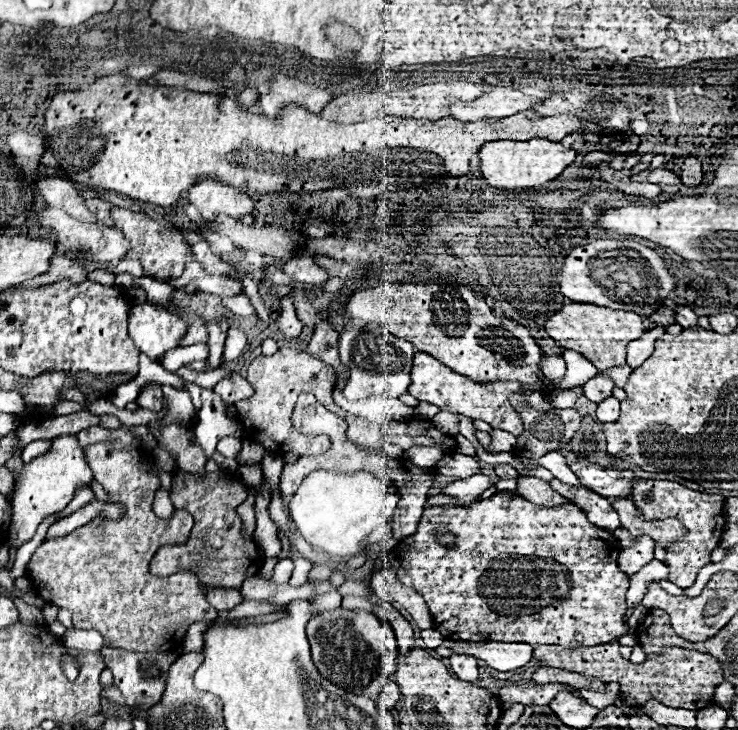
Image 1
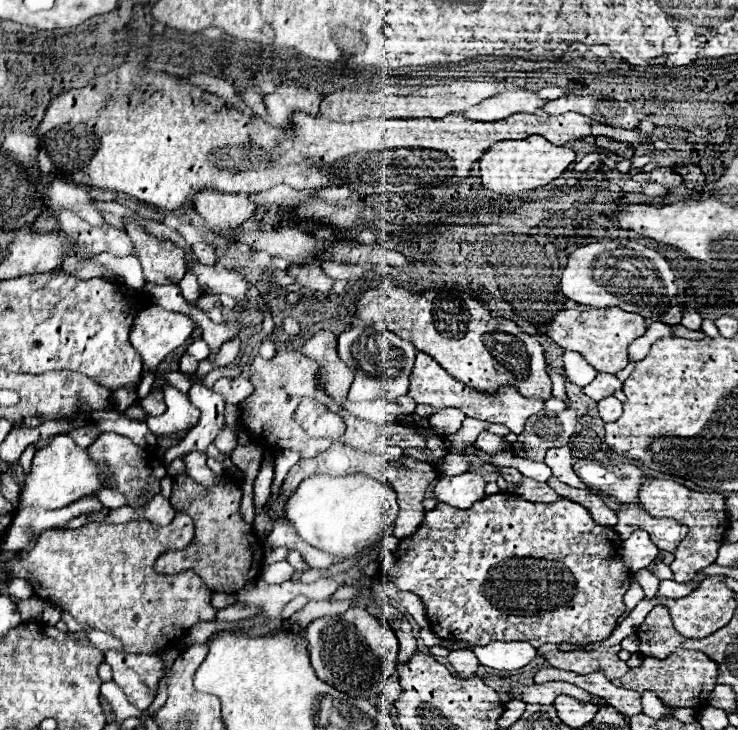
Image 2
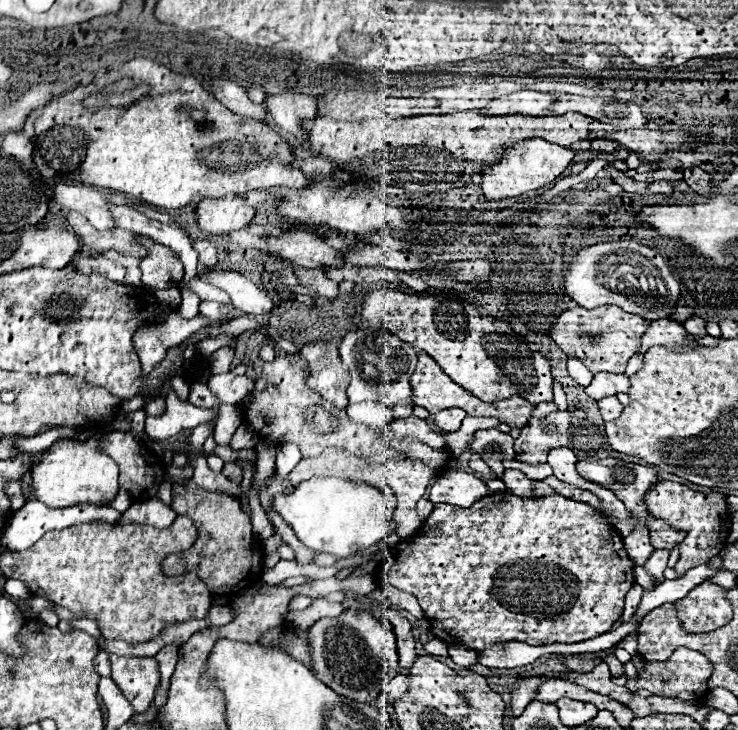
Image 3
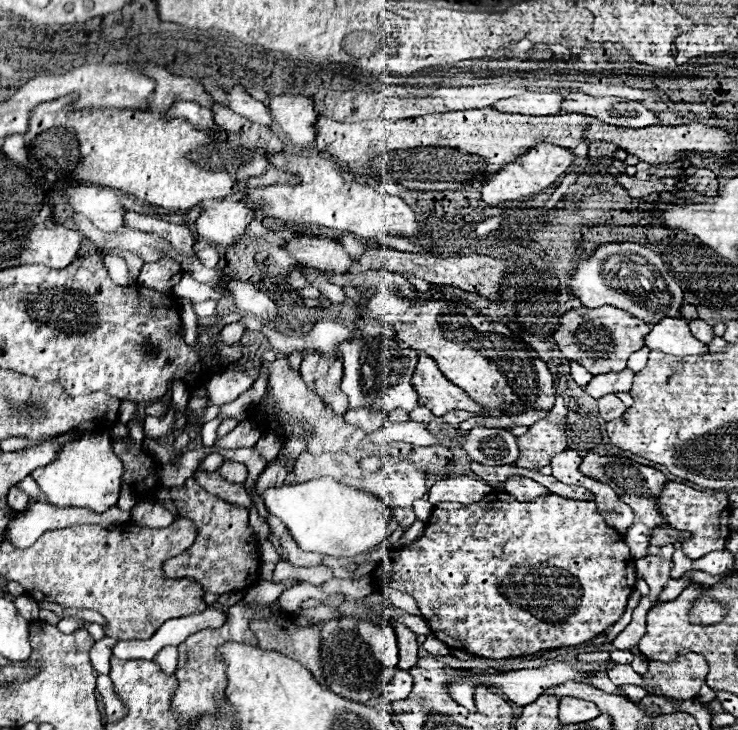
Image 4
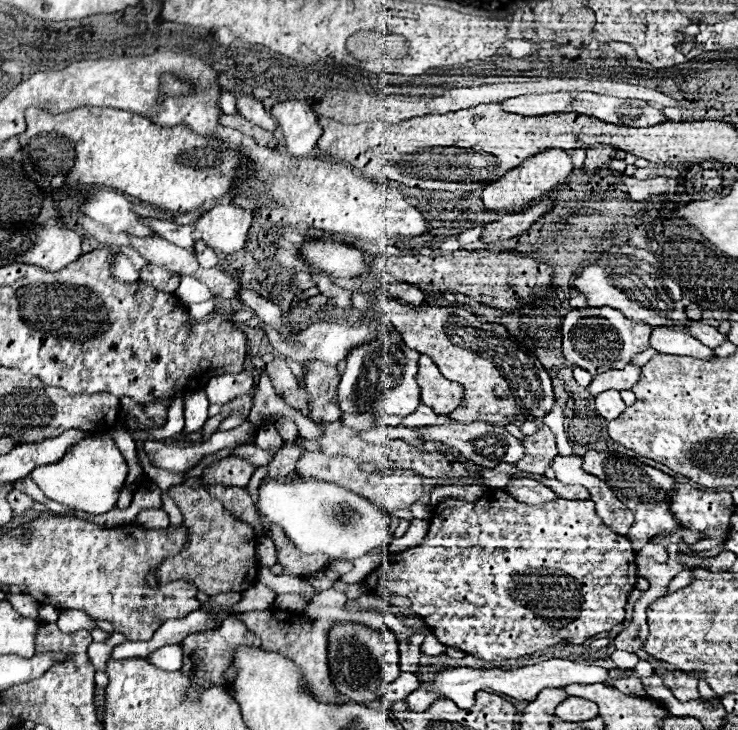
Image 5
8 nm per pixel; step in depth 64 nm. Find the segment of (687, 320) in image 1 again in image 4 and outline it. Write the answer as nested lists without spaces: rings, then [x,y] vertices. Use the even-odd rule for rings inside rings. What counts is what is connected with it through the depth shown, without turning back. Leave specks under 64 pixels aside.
[[[692,320],[692,322],[688,322],[688,326],[690,326],[692,336],[698,338],[700,342],[704,342],[704,344],[708,344],[708,342],[714,338],[714,334],[712,334],[712,326],[706,324],[704,320]]]

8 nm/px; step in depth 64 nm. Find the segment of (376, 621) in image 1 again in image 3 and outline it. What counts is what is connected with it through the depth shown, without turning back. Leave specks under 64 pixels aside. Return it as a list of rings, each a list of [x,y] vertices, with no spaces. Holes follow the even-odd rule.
[[[346,610],[336,618],[322,618],[310,626],[312,670],[334,692],[360,700],[374,702],[386,688],[386,682],[398,674],[396,636],[372,614],[364,610]]]

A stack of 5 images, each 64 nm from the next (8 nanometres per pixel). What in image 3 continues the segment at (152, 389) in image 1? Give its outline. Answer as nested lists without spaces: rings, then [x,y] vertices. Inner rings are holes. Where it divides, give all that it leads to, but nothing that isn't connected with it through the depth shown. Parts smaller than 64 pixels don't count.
[[[154,396],[154,398],[148,398],[148,402],[144,404],[144,412],[148,416],[162,416],[166,410],[164,406],[164,398],[162,396]]]

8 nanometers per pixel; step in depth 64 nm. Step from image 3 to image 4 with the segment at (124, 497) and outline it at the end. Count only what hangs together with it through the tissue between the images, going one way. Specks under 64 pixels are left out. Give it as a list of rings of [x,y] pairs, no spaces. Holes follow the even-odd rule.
[[[122,486],[122,492],[120,492],[120,498],[118,498],[116,506],[118,506],[120,510],[130,510],[134,504],[136,504],[136,498],[134,498],[134,494],[132,494],[132,488]]]

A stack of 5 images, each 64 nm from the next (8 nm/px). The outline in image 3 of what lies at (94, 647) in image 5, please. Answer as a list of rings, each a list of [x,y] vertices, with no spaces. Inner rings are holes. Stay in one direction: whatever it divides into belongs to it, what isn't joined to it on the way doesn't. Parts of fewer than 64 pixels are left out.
[[[100,650],[100,654],[94,659],[95,669],[100,677],[110,678],[110,662],[108,662],[108,652]]]

